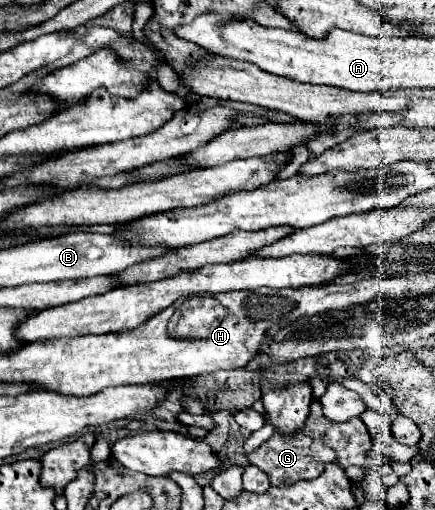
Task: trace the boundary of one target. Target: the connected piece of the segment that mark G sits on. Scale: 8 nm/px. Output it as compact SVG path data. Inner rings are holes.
M314 400L310 404L310 414L306 418L306 424L300 428L300 432L294 434L282 434L274 432L270 440L262 442L260 448L254 452L248 452L246 458L250 464L258 466L270 476L272 486L282 484L294 484L298 480L312 480L322 474L322 468L330 462L336 462L340 468L348 466L384 466L392 465L393 461L382 455L369 457L366 452L372 448L372 436L368 426L360 420L348 420L348 422L332 422L322 414L322 404Z

